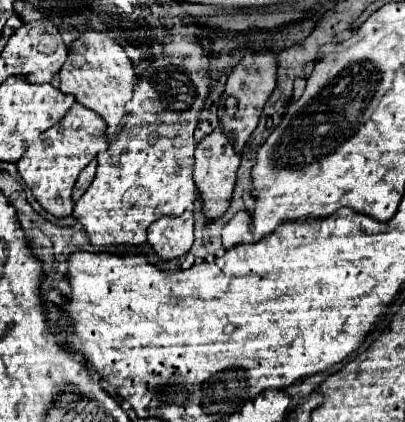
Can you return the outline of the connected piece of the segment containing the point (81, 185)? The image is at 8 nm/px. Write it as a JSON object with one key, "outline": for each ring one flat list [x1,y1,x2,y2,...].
{"outline":[[91,160,91,162,87,164,87,168,79,174,79,178,77,178,77,182,75,182,75,188,73,188,73,194,71,194,73,202,77,202,77,200,81,198,81,194,85,194,85,190,91,186,91,182,93,182,93,178,95,178,95,170,97,170,97,160]]}

